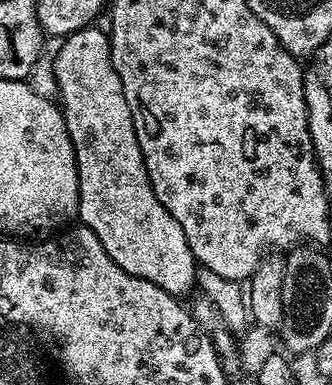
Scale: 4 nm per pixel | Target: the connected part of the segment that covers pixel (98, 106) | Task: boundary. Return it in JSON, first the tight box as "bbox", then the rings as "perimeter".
{"bbox":[52,28,198,299],"perimeter":[[[96,28],[79,29],[63,38],[60,50],[52,57],[58,104],[78,167],[78,217],[84,220],[83,228],[98,235],[106,255],[122,271],[146,279],[180,299],[183,293],[193,292],[192,284],[198,274],[196,256],[190,251],[190,243],[186,243],[182,227],[178,227],[178,219],[154,195],[122,79],[118,79],[112,62],[112,42],[105,30],[103,33]]]}

